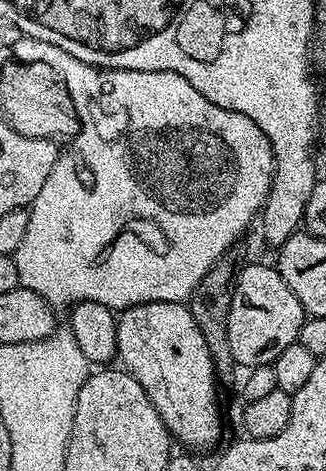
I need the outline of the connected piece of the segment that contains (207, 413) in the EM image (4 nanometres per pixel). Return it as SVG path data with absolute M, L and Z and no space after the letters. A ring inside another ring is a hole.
M156 301L120 310L117 318L117 357L125 372L137 380L143 391L147 391L147 399L155 403L155 411L159 411L159 419L163 419L170 438L177 440L178 437L193 449L209 449L220 439L221 409L217 406L219 378L207 351L207 343L203 343L203 335L199 327L195 327L195 319L191 319L188 304Z

